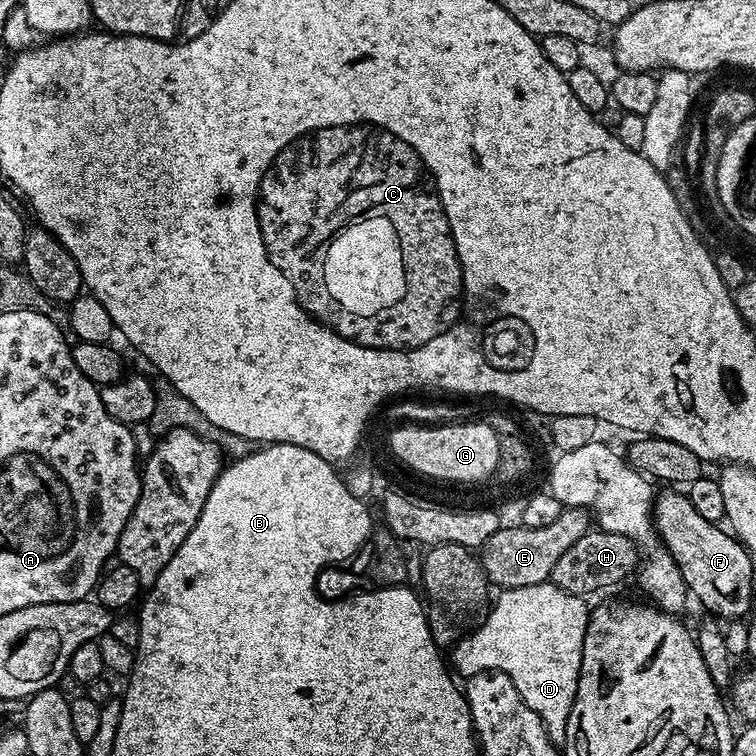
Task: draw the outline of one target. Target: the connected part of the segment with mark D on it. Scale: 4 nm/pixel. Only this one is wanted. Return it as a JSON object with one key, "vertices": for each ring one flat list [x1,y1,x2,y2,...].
{"vertices":[[551,582,535,584,534,586,518,586,503,589,495,597,488,617,476,628,471,629,450,649,450,664,464,678,479,672,501,672,518,686,518,694,522,694,522,702,542,718,549,738,553,744,560,746,564,743,566,726,570,718,570,710,574,706,574,698,578,690,578,678,582,666,582,646,586,638,586,626,590,604,583,596,571,596,566,590]]}

